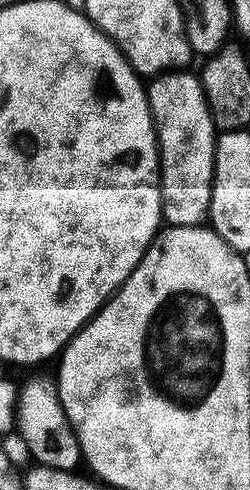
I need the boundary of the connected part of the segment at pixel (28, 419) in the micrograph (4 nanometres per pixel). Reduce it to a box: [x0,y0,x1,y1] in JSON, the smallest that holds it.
[16,378,83,471]

